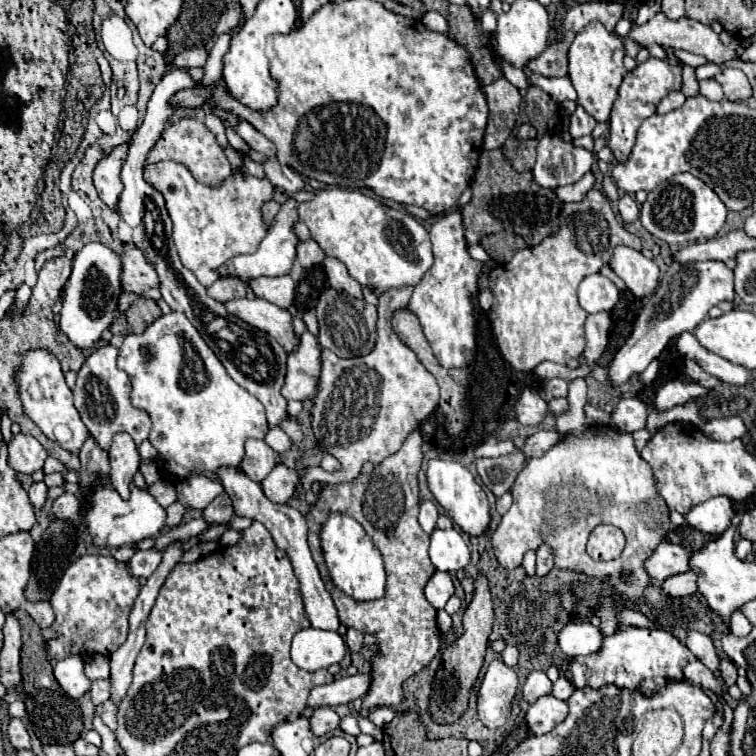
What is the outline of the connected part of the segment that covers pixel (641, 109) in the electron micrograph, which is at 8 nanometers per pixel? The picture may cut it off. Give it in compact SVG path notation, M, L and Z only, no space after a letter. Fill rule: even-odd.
M648 58L644 64L638 64L632 72L624 76L624 82L620 86L618 100L614 102L612 116L610 116L610 138L608 148L612 150L616 162L626 162L632 148L638 126L656 112L658 102L670 94L682 88L682 64L670 64L660 58Z

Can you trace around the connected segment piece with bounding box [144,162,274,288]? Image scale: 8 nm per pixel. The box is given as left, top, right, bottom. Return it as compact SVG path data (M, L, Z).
M158 162L156 166L144 166L144 176L166 198L166 208L174 222L174 244L182 264L198 278L202 286L216 282L216 266L228 262L238 254L254 252L264 238L266 224L262 222L260 208L272 200L274 186L266 178L254 178L244 172L232 172L228 182L220 188L210 188L192 178L188 168L176 162Z

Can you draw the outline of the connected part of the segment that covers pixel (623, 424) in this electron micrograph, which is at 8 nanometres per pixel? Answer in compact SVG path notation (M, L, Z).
M622 398L616 404L608 426L618 432L636 432L636 430L644 428L646 416L648 416L648 406L642 400Z

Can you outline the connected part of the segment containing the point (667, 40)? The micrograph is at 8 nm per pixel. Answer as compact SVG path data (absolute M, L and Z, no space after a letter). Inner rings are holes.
M656 14L652 20L648 20L644 26L638 26L638 28L632 28L630 30L630 38L638 40L642 46L650 46L650 44L666 44L666 46L672 46L672 48L680 48L680 50L686 50L686 52L692 52L692 54L698 54L698 56L704 56L708 62L712 64L724 64L724 62L730 62L730 60L738 60L738 46L740 46L740 40L732 40L730 44L722 44L720 42L720 36L710 28L710 26L704 26L696 20L688 20L688 18L680 18L676 22L664 18L664 14Z

